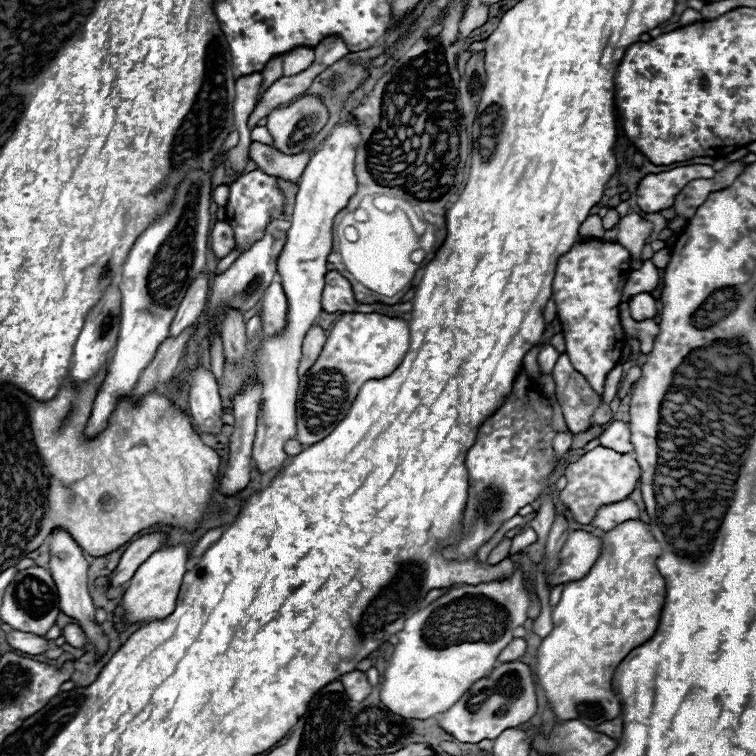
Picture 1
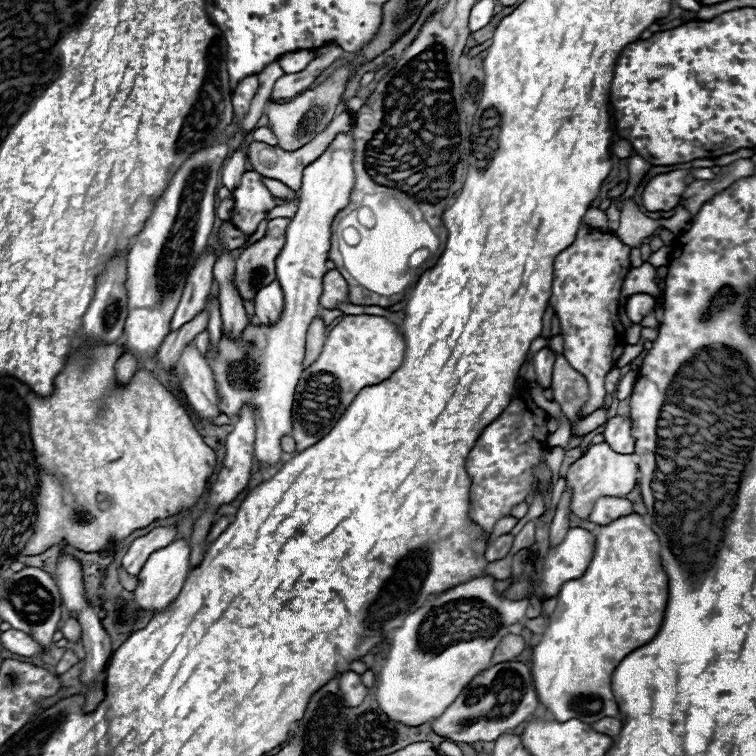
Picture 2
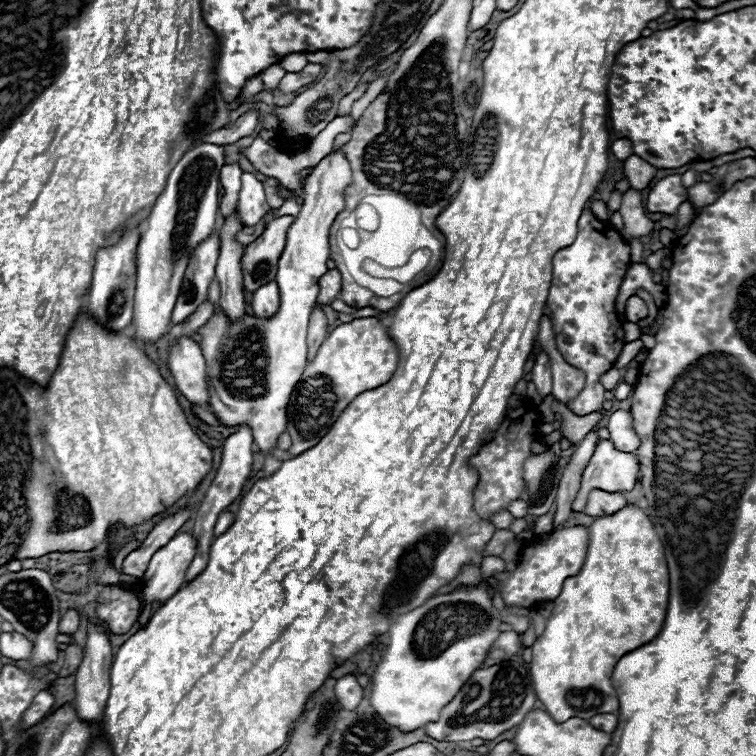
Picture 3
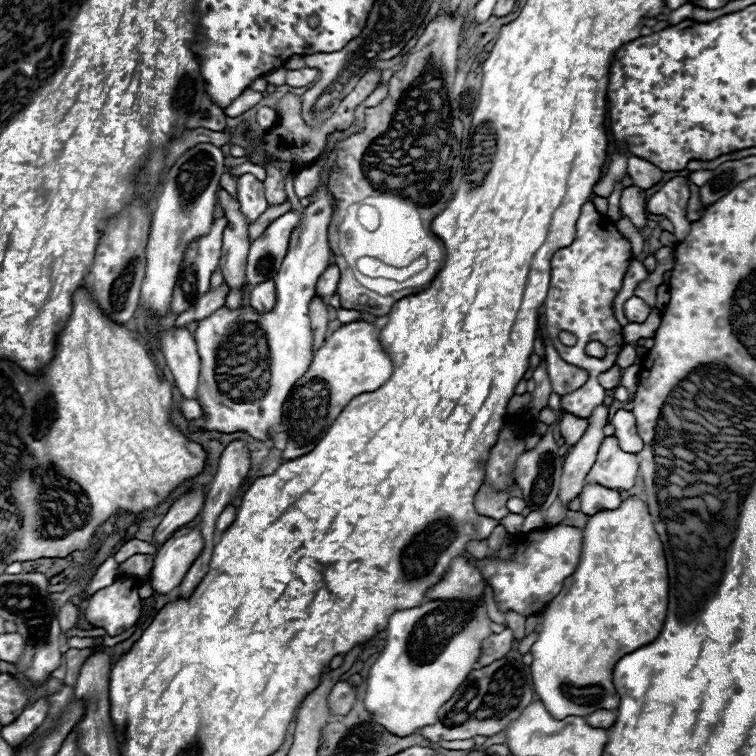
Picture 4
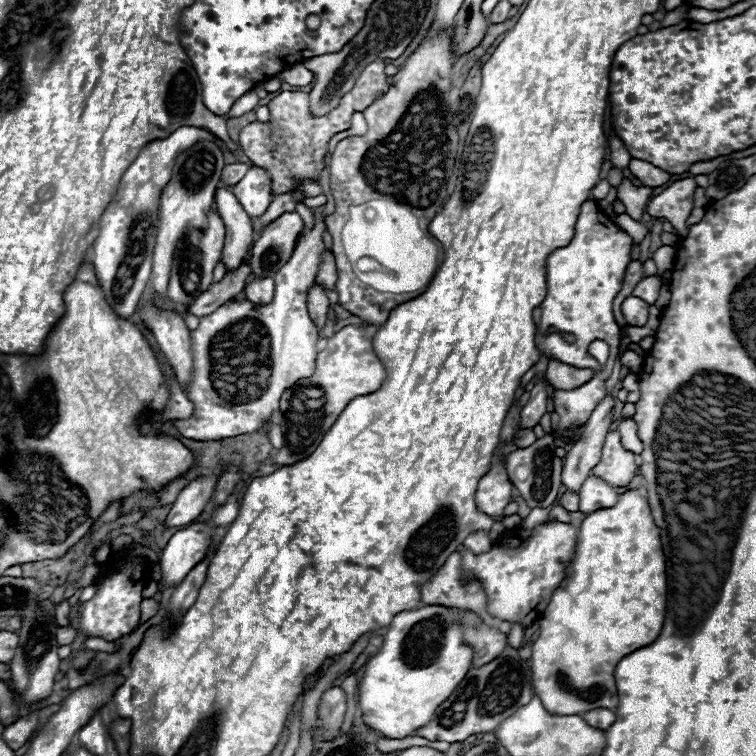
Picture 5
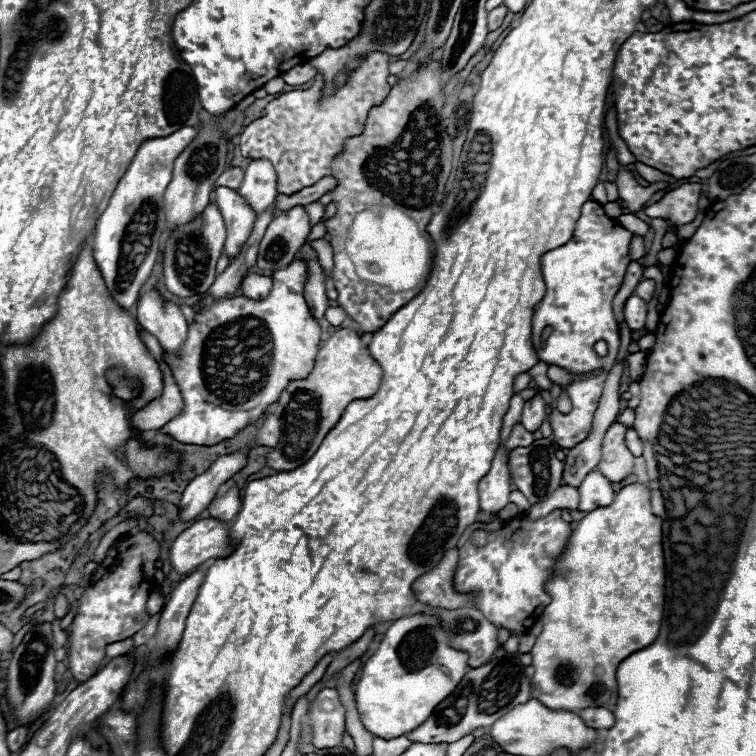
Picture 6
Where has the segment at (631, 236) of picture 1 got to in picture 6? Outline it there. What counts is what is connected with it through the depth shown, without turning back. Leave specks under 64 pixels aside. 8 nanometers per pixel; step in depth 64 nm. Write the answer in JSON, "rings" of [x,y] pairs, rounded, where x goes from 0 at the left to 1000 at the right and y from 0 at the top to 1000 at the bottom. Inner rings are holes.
{"rings":[[[820,220],[817,230],[815,230],[815,246],[817,246],[817,254],[820,254],[820,262],[828,267],[831,278],[836,283],[841,283],[847,275],[854,272],[854,267],[860,265],[860,259],[870,251],[878,251],[881,246],[886,246],[886,238],[884,241],[865,241],[860,249],[852,249],[841,241],[839,230],[833,225],[828,225],[825,220]]]}

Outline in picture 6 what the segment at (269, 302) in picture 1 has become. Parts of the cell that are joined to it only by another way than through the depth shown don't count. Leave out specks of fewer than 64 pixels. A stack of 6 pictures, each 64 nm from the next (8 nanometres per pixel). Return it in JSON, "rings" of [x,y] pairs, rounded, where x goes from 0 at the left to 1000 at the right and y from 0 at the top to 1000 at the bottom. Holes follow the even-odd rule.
{"rings":[[[325,362],[320,376],[317,376],[317,386],[328,394],[336,394],[336,397],[344,397],[349,392],[354,392],[360,381],[360,368],[357,365],[344,365],[344,362]]]}

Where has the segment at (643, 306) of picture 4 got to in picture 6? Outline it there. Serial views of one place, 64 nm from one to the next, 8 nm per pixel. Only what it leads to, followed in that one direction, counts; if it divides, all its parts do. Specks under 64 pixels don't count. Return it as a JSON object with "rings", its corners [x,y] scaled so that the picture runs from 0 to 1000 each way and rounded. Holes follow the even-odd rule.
{"rings":[[[836,389],[825,402],[825,421],[836,437],[849,437],[854,429],[854,399]]]}

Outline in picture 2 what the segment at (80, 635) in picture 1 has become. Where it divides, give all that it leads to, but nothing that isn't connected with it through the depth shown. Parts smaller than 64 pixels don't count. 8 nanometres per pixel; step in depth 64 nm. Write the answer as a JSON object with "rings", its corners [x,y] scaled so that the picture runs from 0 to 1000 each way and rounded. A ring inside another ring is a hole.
{"rings":[[[93,815],[93,817],[79,828],[79,836],[85,839],[87,847],[95,847],[95,849],[98,849],[98,847],[103,847],[106,839],[108,839],[108,833],[106,833],[106,823],[103,823],[101,817]]]}

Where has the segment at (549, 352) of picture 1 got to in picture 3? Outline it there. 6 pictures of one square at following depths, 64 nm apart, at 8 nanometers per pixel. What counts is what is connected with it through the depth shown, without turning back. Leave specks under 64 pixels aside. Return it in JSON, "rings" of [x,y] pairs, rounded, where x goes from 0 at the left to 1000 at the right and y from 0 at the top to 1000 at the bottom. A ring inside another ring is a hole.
{"rings":[[[717,466],[709,474],[709,481],[704,487],[704,505],[709,508],[709,516],[717,526],[722,526],[730,519],[730,495],[728,495],[728,476]]]}

